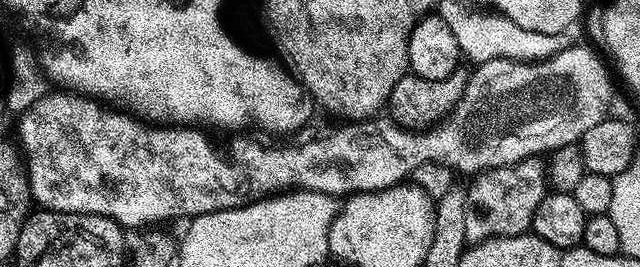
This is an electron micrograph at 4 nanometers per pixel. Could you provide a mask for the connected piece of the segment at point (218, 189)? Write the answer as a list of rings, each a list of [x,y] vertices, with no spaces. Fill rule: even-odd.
[[[569,45],[548,59],[539,61],[521,61],[518,59],[491,59],[479,64],[468,76],[468,84],[458,101],[458,105],[445,119],[427,129],[409,129],[399,127],[391,117],[373,117],[359,121],[348,121],[337,131],[324,135],[321,139],[308,139],[297,147],[263,147],[260,143],[247,143],[244,137],[236,137],[232,143],[232,152],[228,159],[223,159],[218,152],[212,148],[211,143],[201,130],[193,129],[188,125],[149,125],[139,118],[131,117],[129,114],[115,115],[112,111],[100,112],[101,104],[87,95],[69,93],[64,89],[53,90],[39,97],[33,98],[32,104],[20,115],[20,143],[23,154],[26,156],[26,170],[28,173],[28,189],[31,198],[37,208],[46,211],[61,211],[62,213],[78,213],[79,215],[101,215],[107,219],[113,219],[125,229],[144,229],[149,225],[164,225],[167,219],[184,219],[191,221],[198,215],[206,213],[218,213],[246,207],[249,203],[256,203],[259,199],[275,197],[289,191],[313,191],[314,193],[326,193],[333,197],[344,197],[358,195],[361,191],[383,191],[387,187],[407,180],[419,167],[427,163],[441,163],[443,167],[453,169],[455,172],[465,171],[468,177],[475,176],[482,171],[489,171],[491,167],[510,167],[533,157],[543,156],[545,153],[557,151],[560,147],[571,147],[579,144],[580,138],[586,133],[586,129],[594,129],[594,125],[601,123],[609,114],[608,98],[612,95],[612,83],[608,80],[608,71],[604,63],[588,47],[575,47]]]

